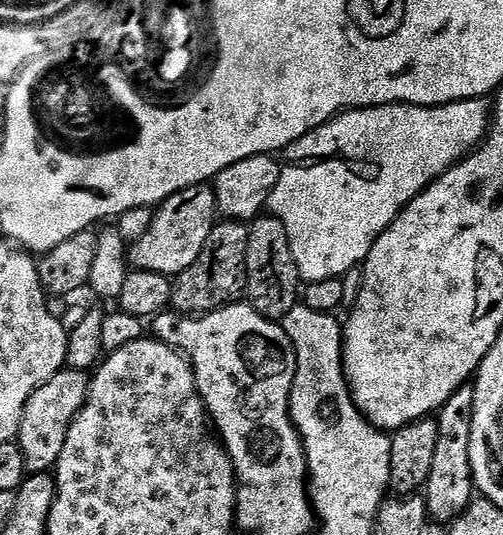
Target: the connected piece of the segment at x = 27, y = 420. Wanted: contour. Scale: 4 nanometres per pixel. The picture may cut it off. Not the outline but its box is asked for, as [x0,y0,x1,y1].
[16,367,90,474]

